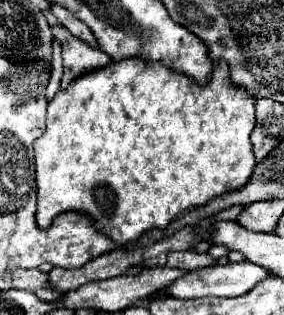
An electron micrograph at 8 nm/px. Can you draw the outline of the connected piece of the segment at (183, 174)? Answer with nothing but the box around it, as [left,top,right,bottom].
[34,59,256,247]

